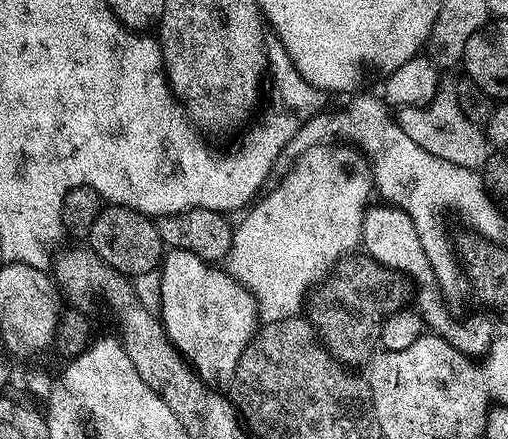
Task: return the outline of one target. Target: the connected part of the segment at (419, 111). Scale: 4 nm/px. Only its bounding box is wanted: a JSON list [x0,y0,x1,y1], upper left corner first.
[396,80,492,170]

